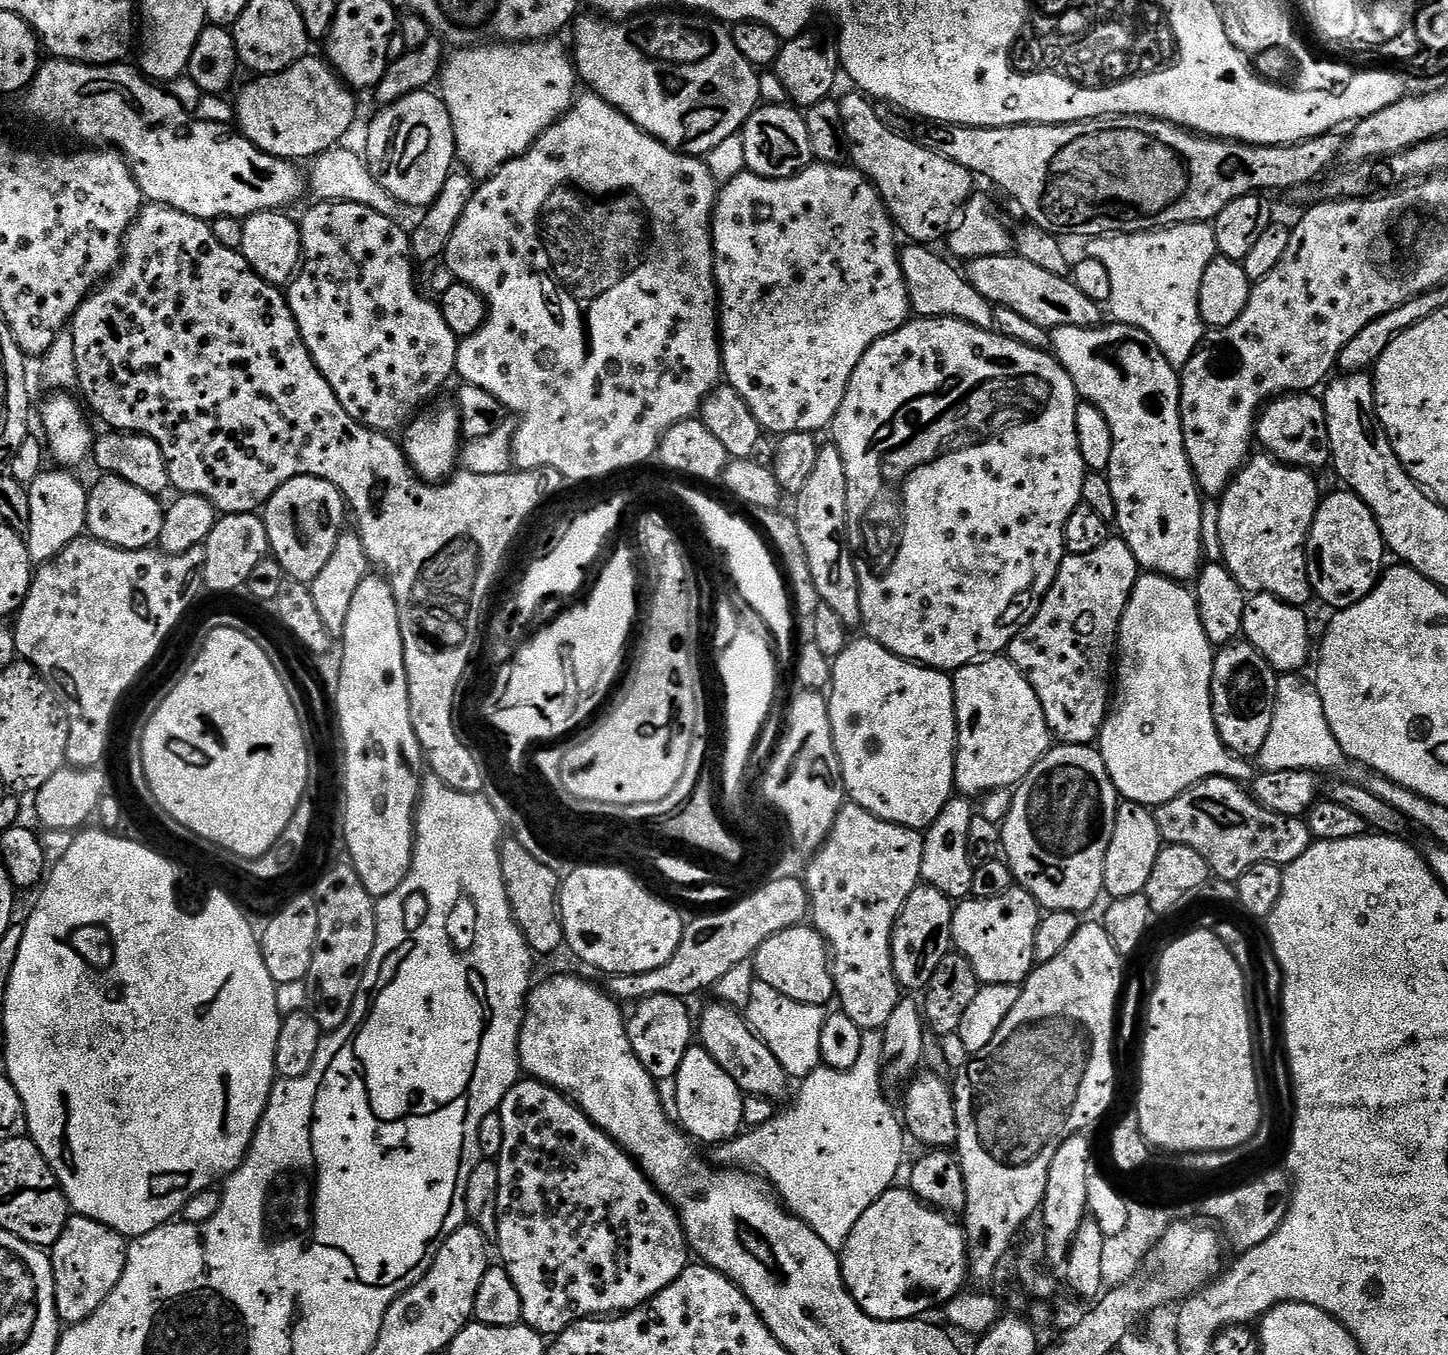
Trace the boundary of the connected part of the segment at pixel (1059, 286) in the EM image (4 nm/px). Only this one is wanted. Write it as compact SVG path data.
M1009 254L974 258L967 261L966 275L970 286L974 286L974 290L978 290L978 294L992 305L1014 310L1014 314L1022 314L1022 318L1043 328L1095 328L1101 323L1101 305L1086 298L1086 294L1082 294L1068 276L1050 274L1050 270L1042 270L1042 266L1034 266L1034 262L1026 262L1026 258L1021 256Z

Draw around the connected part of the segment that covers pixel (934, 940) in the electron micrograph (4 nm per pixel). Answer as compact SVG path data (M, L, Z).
M926 883L917 884L915 890L906 898L906 906L902 906L900 916L892 931L892 961L894 974L901 989L912 994L923 993L928 987L930 978L934 978L934 970L938 970L942 958L953 951L952 913L954 901L942 890L934 890L934 886Z

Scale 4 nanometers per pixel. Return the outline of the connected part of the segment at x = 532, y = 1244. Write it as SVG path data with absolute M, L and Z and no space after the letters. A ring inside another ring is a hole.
M521 1078L509 1090L506 1098L502 1098L498 1111L502 1118L502 1150L496 1160L500 1217L496 1223L494 1244L495 1247L496 1244L500 1247L499 1263L510 1274L510 1282L514 1282L518 1298L522 1298L523 1323L545 1338L555 1338L578 1320L604 1318L609 1314L640 1308L679 1278L682 1270L690 1263L690 1245L684 1235L684 1225L680 1223L677 1209L656 1191L651 1180L640 1171L639 1164L623 1148L619 1148L601 1128L596 1128L594 1122L576 1103L569 1100L564 1093L551 1088L549 1084L531 1078Z

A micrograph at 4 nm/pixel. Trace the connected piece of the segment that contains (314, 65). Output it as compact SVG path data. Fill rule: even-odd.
M315 54L303 56L284 72L273 76L260 76L248 84L234 99L234 124L239 135L245 136L255 148L271 156L293 162L311 161L322 152L329 151L341 143L340 140L352 128L356 120L356 100L353 89L336 75L327 59Z

